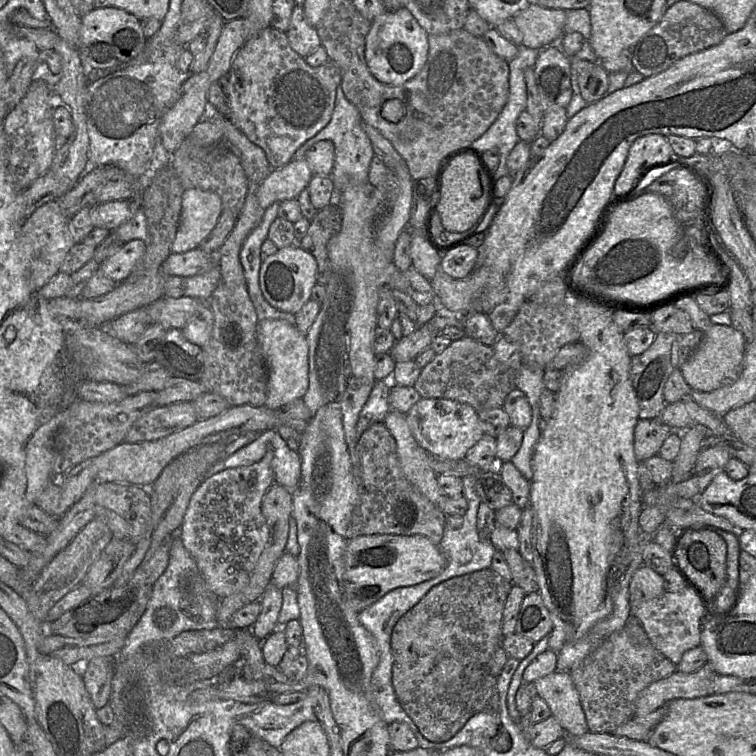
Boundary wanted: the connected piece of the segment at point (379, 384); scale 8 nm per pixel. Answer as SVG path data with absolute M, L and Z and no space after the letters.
M391 375L389 379L387 377L376 382L369 398L359 413L356 424L356 432L359 438L371 425L382 422L391 411L388 396L392 387L395 386Z

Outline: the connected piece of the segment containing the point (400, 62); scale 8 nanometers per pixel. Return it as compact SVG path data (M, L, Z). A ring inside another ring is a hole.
M405 7L387 10L372 22L366 36L365 59L372 75L384 84L401 85L419 73L428 55L428 33Z

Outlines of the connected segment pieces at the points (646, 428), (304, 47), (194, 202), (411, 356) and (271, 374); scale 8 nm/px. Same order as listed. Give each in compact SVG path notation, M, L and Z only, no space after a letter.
M640 419L634 428L634 452L638 463L657 455L670 433L670 428L657 419Z
M301 5L294 6L285 34L291 48L302 58L321 45L317 29L308 23Z
M197 188L184 190L171 252L176 254L198 248L214 229L222 213L222 200L218 194Z
M426 323L414 333L398 339L388 354L396 363L414 360L425 348L431 346L441 331L435 325Z
M265 319L258 321L256 335L268 371L267 399L264 407L278 410L297 399L302 399L309 387L309 349L306 334L285 320Z

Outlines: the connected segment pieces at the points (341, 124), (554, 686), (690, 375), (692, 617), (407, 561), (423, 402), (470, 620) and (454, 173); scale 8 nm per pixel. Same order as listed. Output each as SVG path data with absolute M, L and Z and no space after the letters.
M340 85L336 90L335 105L329 123L314 137L307 140L294 154L293 160L305 158L307 150L315 143L330 140L335 146L335 162L330 175L334 186L333 203L339 206L339 196L349 187L367 183L368 170L374 152L372 145L362 129L362 118L358 109L345 97Z
M555 671L534 683L534 693L543 698L551 714L569 736L579 736L589 731L586 716L569 672Z
M712 324L703 332L700 345L681 365L680 371L692 390L710 392L735 379L741 368L746 340L733 326Z
M687 587L680 592L666 591L660 597L641 602L636 608L636 617L644 627L651 643L678 665L686 651L700 646L704 624L711 614L698 595Z
M376 534L350 538L343 565L347 601L360 613L393 589L416 585L436 577L445 568L446 559L438 545L424 536Z
M422 398L406 413L406 420L416 442L431 455L451 460L465 459L467 451L485 434L479 412L456 400Z
M492 568L482 569L462 576L457 576L434 586L412 609L410 609L395 625L391 636L393 655L392 682L396 697L406 712L414 721L425 738L432 742L444 742L451 739L464 724L476 713L490 711L498 707L499 694L497 690L498 677L502 670L495 662L496 651L502 647L502 618L505 603L513 584L498 575Z
M471 154L456 157L445 171L437 210L442 226L452 234L471 229L489 201L489 182L476 158Z

